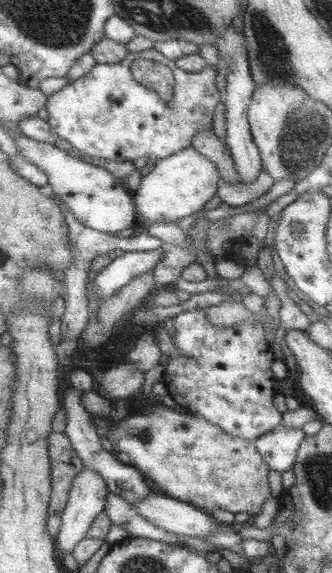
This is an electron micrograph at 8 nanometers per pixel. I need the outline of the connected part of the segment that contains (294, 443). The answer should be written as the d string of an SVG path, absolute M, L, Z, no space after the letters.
M274 428L253 443L271 470L285 472L296 462L296 452L304 440L304 432L299 428Z

